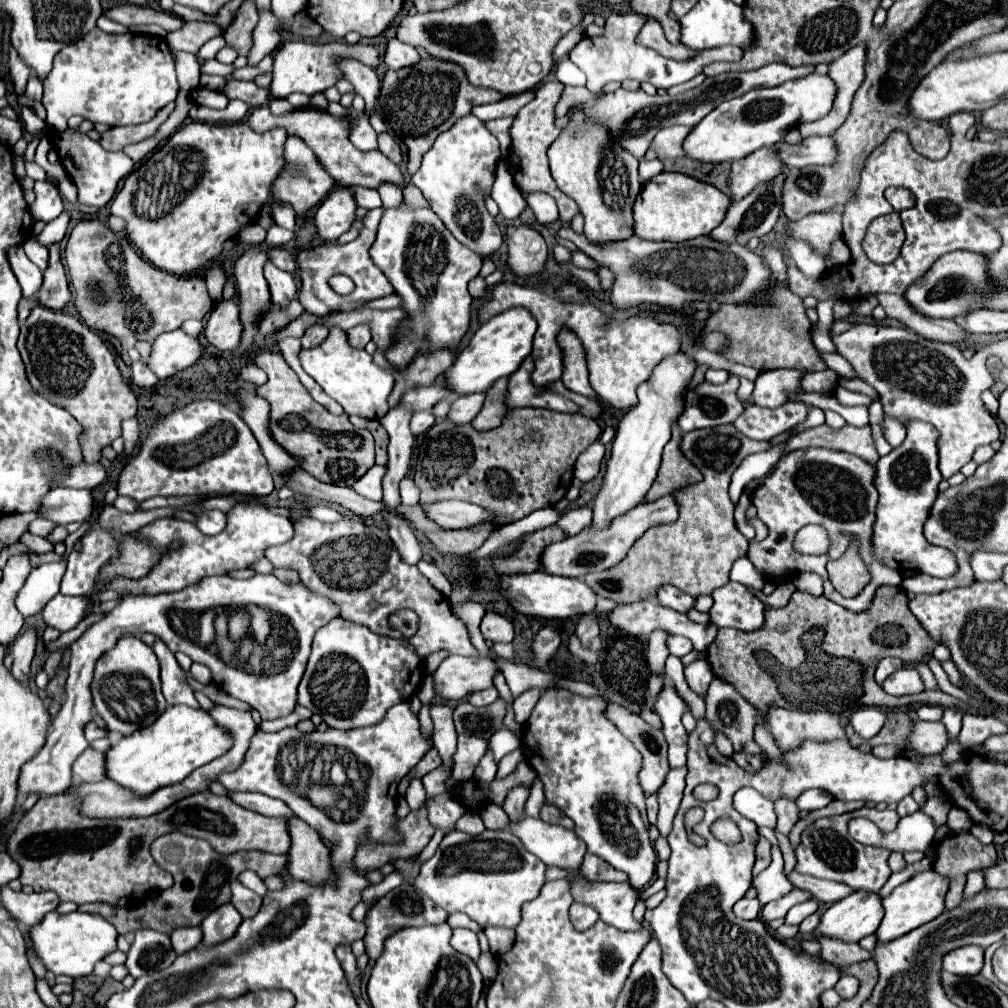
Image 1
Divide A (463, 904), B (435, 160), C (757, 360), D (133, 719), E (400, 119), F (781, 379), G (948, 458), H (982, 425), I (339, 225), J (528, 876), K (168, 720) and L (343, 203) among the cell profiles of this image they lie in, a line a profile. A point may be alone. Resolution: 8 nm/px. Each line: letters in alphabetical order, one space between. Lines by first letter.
A J
B
C
D
E
F
G H
I L
K

